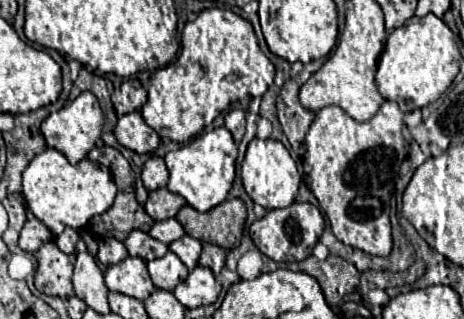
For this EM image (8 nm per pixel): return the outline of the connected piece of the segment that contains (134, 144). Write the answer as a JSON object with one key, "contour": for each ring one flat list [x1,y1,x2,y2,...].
{"contour":[[138,111,120,117,114,127,114,135,120,145,136,153,154,153,160,145,158,133,146,125]]}

